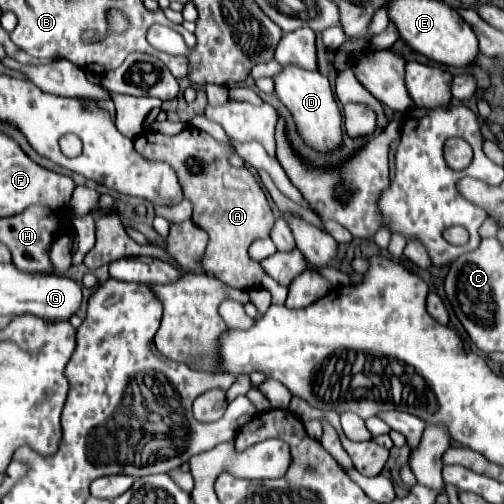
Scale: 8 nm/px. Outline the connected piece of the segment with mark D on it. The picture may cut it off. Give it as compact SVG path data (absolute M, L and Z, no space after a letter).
M285 64L279 74L273 76L275 94L291 110L301 136L317 150L333 150L341 144L341 112L331 92L329 80L319 70L305 70L297 64Z

